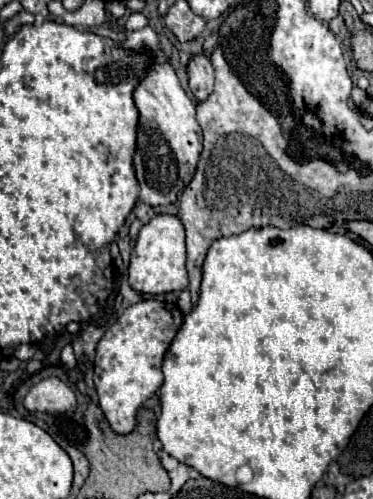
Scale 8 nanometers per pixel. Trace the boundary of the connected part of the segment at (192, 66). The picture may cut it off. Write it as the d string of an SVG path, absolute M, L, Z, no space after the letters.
M192 54L188 62L188 86L198 102L210 96L214 86L214 68L204 54Z

